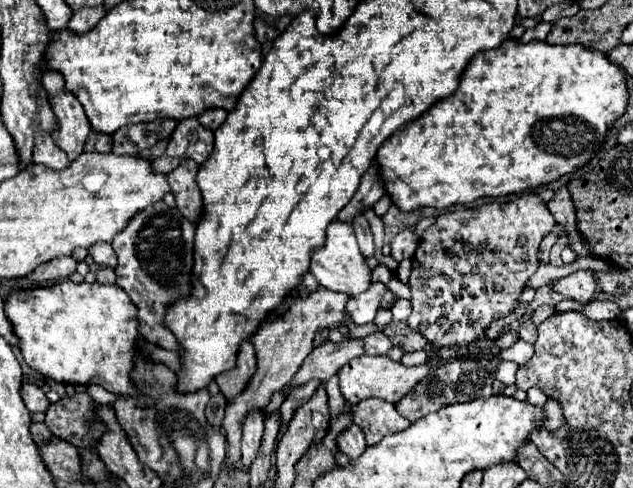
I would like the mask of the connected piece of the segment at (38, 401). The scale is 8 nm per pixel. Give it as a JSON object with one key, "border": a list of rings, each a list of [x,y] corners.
{"border":[[[31,382],[21,384],[21,398],[23,398],[29,412],[45,412],[49,406],[49,400],[43,394],[43,390]]]}

